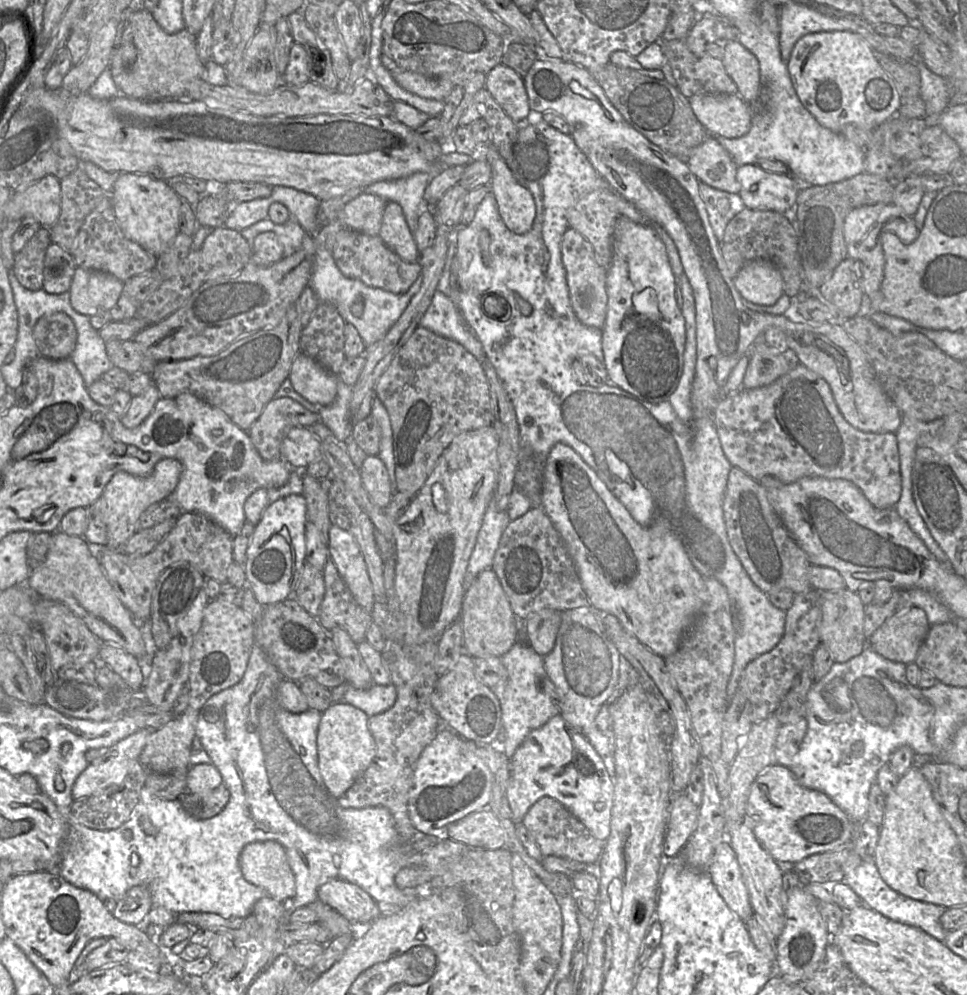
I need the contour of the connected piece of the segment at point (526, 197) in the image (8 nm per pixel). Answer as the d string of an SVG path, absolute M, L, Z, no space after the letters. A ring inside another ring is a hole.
M484 145L482 155L491 166L490 191L503 222L515 234L527 233L536 218L533 195L514 179L506 160L494 146Z

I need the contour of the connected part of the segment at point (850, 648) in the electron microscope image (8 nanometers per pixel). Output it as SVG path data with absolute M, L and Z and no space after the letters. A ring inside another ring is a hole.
M846 588L839 591L820 591L821 624L820 645L828 650L834 663L844 663L861 654L867 647L864 634L864 609L857 592Z

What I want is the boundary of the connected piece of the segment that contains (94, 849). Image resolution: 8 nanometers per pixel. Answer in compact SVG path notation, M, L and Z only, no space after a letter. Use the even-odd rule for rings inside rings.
M254 644L242 680L233 687L225 689L210 697L200 710L195 730L196 737L199 739L203 750L211 758L212 764L220 772L223 786L226 787L230 793L229 802L219 815L209 820L196 820L185 812L179 799L172 801L161 799L152 794L152 792L144 785L141 791L140 802L134 809L133 814L127 823L127 827L124 830L114 830L109 832L91 830L78 823L73 816L66 816L68 818L68 830L63 843L64 849L62 849L59 874L70 884L92 892L102 901L109 898L119 901L132 887L145 885L151 890L153 908L165 908L169 912L175 914L184 912L212 913L218 914L225 919L233 920L237 918L245 918L250 915L256 902L261 898L268 896L262 888L249 883L244 878L239 864L241 851L246 845L253 842L276 841L284 847L290 868L295 876L295 896L287 902L283 902L285 903L287 914L291 914L293 911L303 906L308 906L318 900L319 887L331 879L342 879L359 886L377 902L382 914L402 910L423 895L432 894L429 892L429 885L422 888L401 889L395 884L396 874L403 868L421 864L423 853L414 850L411 843L403 844L398 840L393 817L387 808L344 808L340 806L338 800L329 793L323 782L318 766L317 732L322 713L309 709L301 714L293 714L285 710L279 704L277 699L277 688L283 679L284 677L268 660L260 646ZM144 816L147 816L155 827L155 835L147 835L144 832L141 824Z

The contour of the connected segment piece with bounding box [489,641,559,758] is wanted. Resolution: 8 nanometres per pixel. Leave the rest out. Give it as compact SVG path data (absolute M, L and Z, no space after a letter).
M517 641L501 656L501 660L507 671L507 678L490 688L500 703L506 738L502 745L498 740L489 745L511 758L529 733L559 714L559 709L556 702L541 689L541 682L547 678L543 656L537 654L527 643Z

